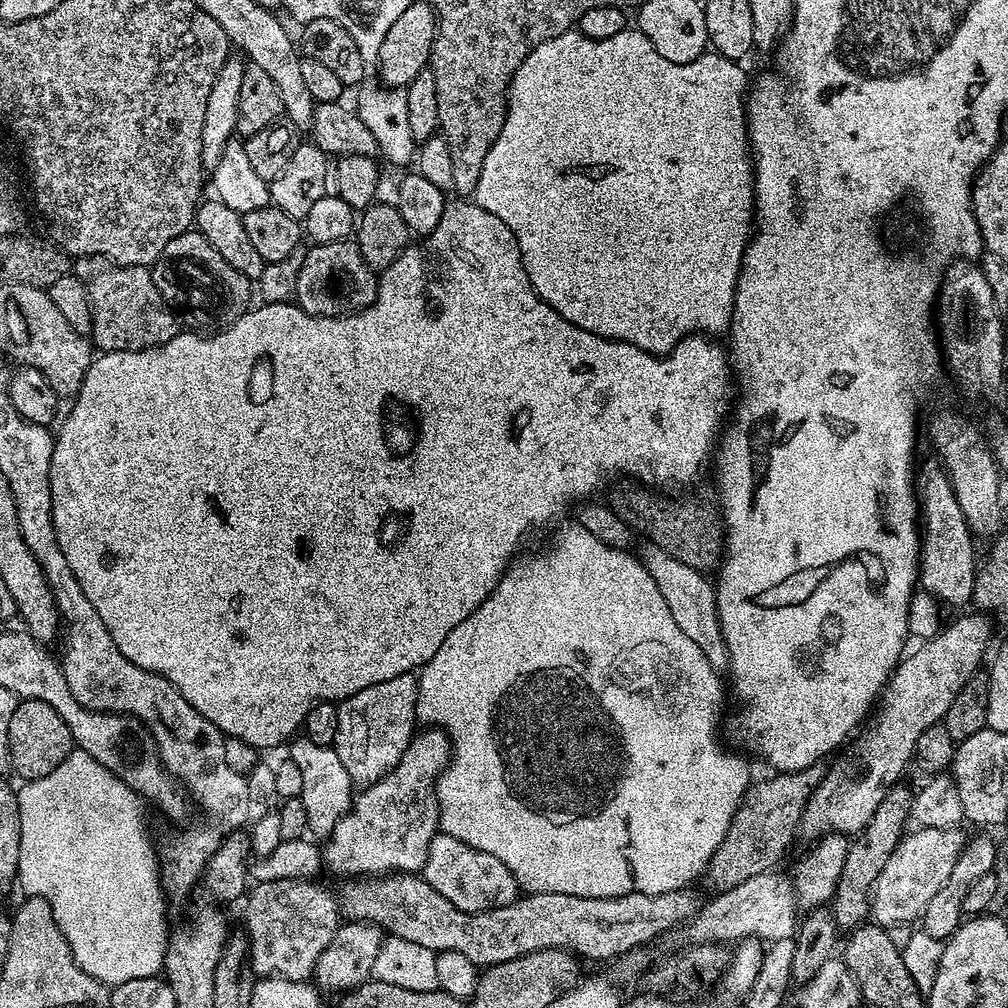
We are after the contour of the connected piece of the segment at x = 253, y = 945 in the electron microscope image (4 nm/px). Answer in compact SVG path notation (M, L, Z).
M271 880L251 885L244 924L248 927L248 963L257 977L281 976L284 982L300 982L296 980L309 979L315 973L318 954L330 946L330 938L342 923L337 897L316 883L320 882Z

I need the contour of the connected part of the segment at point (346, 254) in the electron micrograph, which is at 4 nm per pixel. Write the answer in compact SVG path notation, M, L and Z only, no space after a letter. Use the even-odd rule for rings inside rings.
M351 239L312 244L309 249L304 252L302 270L298 270L298 286L294 297L303 312L311 316L346 316L374 303L377 273L369 268Z

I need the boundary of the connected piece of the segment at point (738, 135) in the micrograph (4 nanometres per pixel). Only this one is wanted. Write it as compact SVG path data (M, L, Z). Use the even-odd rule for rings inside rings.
M636 26L625 28L624 31L614 34L614 38L602 38L601 40L586 38L578 30L564 32L561 36L550 38L546 42L539 44L537 48L533 48L522 62L522 66L518 66L518 70L512 76L512 82L508 86L508 111L504 117L504 125L498 134L498 138L492 143L490 150L486 154L486 162L482 162L482 174L478 174L478 186L474 193L474 203L482 206L482 210L490 210L490 214L494 214L498 218L502 218L502 222L506 222L506 226L514 234L516 244L520 248L520 257L524 263L528 281L532 283L533 290L553 310L558 314L562 314L562 318L574 322L574 326L585 328L599 336L605 336L608 340L621 340L627 344L638 346L647 352L655 352L657 354L671 353L674 345L689 334L716 334L712 332L727 333L729 331L732 322L734 294L736 293L736 283L738 282L738 274L744 257L744 248L747 246L754 231L754 193L752 190L754 169L750 155L748 122L746 119L746 93L750 87L750 76L747 76L740 67L741 65L737 61L727 60L726 57L719 56L714 50L705 50L701 56L685 64L670 62L666 58L662 58L658 54L658 50L654 50L650 38L646 38L646 34L642 34L639 27Z

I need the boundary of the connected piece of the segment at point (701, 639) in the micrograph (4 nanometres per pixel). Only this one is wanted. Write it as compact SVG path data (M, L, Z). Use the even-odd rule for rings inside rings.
M649 543L642 555L644 569L654 578L658 590L662 590L662 598L666 598L666 606L670 606L670 615L686 638L690 638L706 654L706 662L715 672L723 673L728 666L728 647L723 637L722 626L718 622L718 606L716 605L716 589L713 581L705 573L686 566L686 562L678 562L666 550L657 544Z

